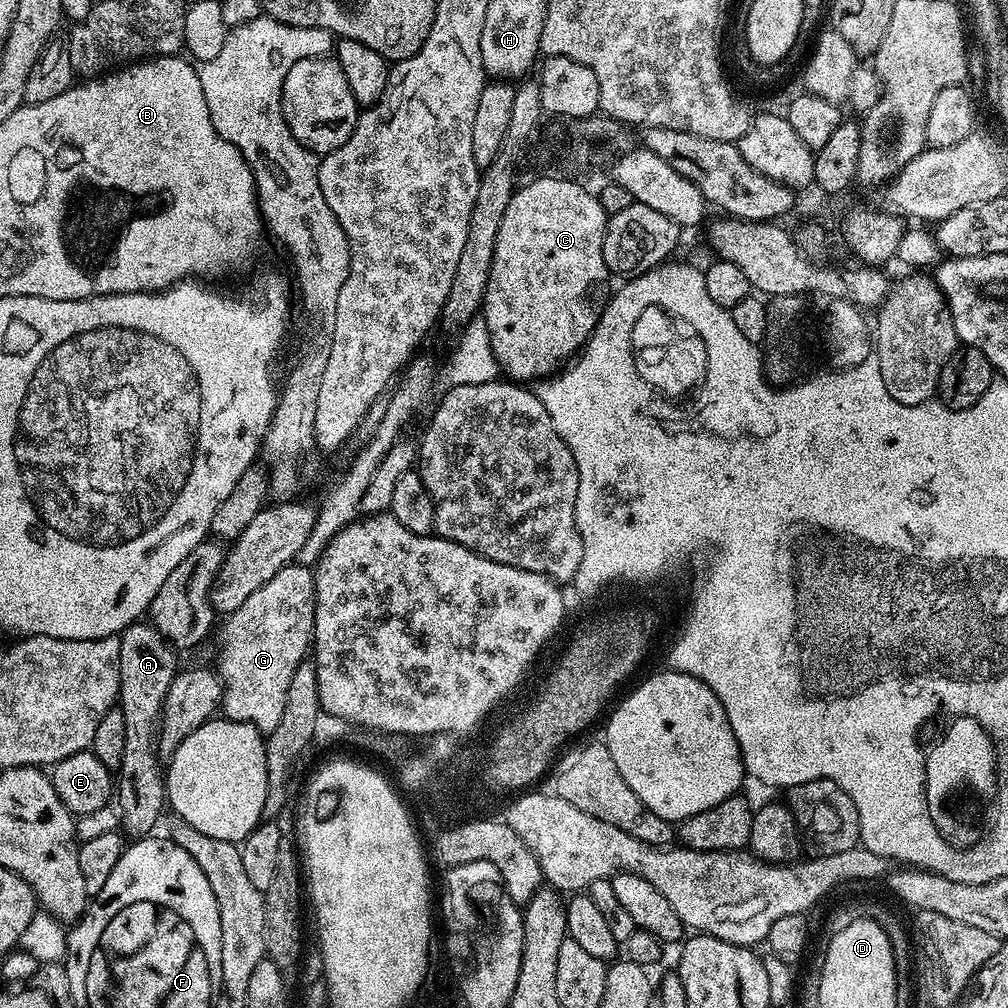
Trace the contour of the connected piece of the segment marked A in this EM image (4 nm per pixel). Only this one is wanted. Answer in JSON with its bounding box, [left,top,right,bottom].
[118,622,178,838]

